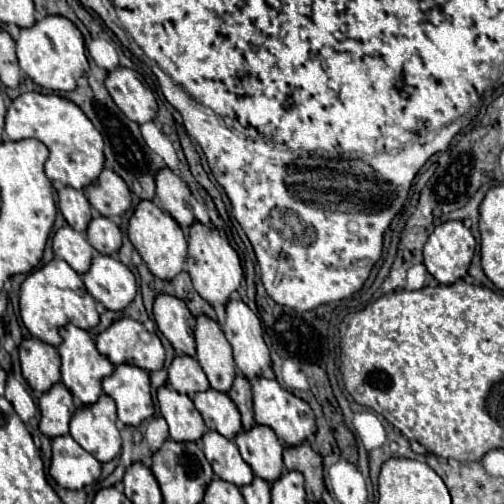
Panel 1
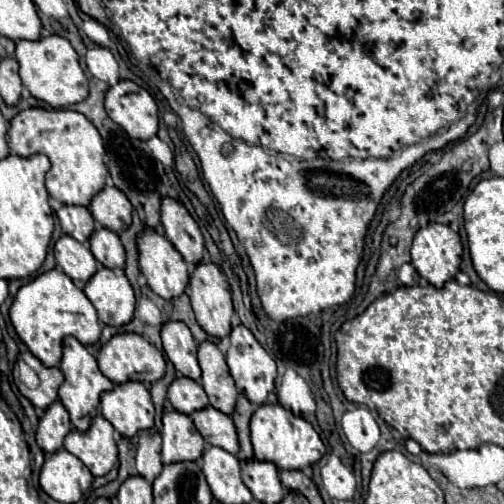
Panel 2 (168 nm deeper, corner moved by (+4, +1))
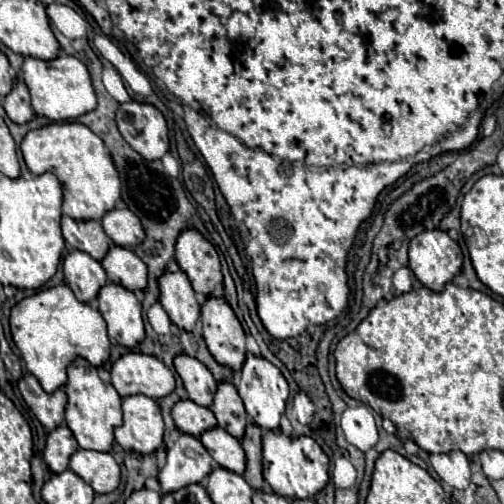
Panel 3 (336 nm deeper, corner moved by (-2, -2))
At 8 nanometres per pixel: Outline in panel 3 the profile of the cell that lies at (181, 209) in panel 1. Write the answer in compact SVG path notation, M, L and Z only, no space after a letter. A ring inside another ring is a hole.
M184 229L176 241L176 261L186 271L200 297L222 295L220 259L212 243L198 229Z

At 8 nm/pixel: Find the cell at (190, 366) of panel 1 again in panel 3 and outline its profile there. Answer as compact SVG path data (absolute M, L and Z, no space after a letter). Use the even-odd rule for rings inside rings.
M182 399L172 407L172 417L176 427L182 433L190 433L194 437L200 437L202 431L216 427L216 417L210 411L210 407L202 407L202 405L194 405L194 401L190 399Z

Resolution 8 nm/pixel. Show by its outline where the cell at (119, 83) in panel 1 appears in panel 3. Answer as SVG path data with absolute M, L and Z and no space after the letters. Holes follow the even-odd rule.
M128 101L118 107L116 123L126 143L146 159L160 159L168 151L164 115L150 103Z

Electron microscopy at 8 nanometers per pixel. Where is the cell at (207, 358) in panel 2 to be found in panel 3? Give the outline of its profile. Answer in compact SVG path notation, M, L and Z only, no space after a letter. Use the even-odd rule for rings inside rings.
M220 381L218 389L214 393L214 401L210 405L212 413L218 419L218 425L226 429L234 437L242 437L244 427L250 421L250 415L246 413L246 407L242 405L242 399L238 397L238 391L234 383L230 381Z

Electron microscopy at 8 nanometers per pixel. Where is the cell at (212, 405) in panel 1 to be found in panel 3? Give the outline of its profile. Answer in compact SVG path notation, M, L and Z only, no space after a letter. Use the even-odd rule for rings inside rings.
M222 427L206 429L200 435L200 441L204 443L208 453L220 467L234 471L234 473L244 473L244 467L246 467L244 449L236 437L230 437L230 433L226 433L226 429Z

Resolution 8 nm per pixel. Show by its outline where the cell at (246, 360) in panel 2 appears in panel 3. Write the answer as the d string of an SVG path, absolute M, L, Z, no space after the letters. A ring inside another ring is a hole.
M248 353L246 361L242 365L242 371L240 371L238 393L244 401L244 407L246 407L248 415L252 417L252 421L258 427L262 427L264 431L280 427L280 417L286 409L286 399L288 399L288 383L284 379L282 371L276 365L272 365L268 359L264 359L260 355Z

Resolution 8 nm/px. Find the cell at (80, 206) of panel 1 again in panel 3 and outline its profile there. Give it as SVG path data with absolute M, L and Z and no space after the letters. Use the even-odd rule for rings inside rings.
M62 215L62 235L70 247L86 251L98 261L102 261L108 247L112 245L112 239L104 233L100 221L92 221L92 219L80 221Z

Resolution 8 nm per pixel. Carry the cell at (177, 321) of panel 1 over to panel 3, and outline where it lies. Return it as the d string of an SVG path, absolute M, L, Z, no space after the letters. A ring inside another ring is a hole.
M176 357L174 367L184 381L188 397L198 405L210 407L218 383L206 365L202 365L202 361L194 361L194 357Z

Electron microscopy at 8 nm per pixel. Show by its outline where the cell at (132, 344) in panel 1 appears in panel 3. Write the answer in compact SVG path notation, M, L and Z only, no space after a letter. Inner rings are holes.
M128 351L118 361L114 361L110 377L114 389L122 397L142 393L152 399L160 399L174 389L172 371L162 365L158 357L138 351Z

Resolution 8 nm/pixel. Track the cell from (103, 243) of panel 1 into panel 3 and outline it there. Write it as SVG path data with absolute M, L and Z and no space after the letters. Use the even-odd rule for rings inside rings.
M112 245L102 259L102 267L112 283L124 285L130 291L146 287L146 265L130 247Z

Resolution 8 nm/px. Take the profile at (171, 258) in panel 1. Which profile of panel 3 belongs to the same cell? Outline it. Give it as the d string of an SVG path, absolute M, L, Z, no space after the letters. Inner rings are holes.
M182 269L178 271L164 271L162 277L158 277L158 289L160 289L160 303L170 315L172 323L180 329L192 331L198 317L200 317L200 305L196 299L194 289L190 289L190 279Z

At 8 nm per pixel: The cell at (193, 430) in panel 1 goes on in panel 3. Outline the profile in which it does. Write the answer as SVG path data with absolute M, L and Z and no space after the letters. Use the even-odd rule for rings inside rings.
M182 433L168 449L166 465L158 473L162 493L172 493L184 485L204 481L212 467L212 457L210 453L206 453L202 441L198 437Z

